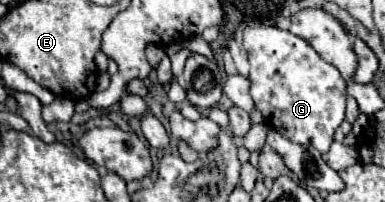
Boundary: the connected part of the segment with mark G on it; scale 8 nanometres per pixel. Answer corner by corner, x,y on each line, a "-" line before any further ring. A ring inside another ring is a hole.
275,25
247,27
243,47
251,63
249,93
269,127
293,143
311,145
321,153
329,151
333,135
345,119
347,83
339,71
323,61
305,39

